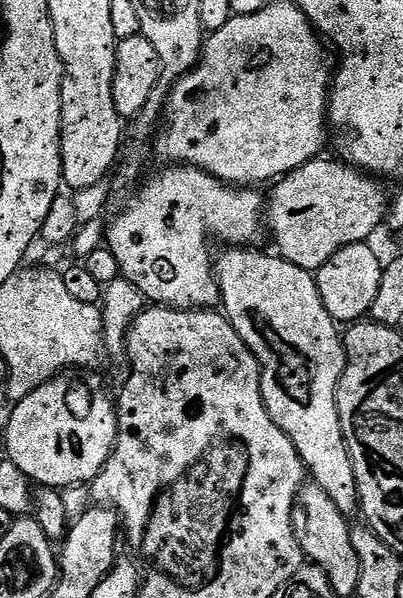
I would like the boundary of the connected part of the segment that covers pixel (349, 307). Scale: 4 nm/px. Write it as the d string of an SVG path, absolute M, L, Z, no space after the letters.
M367 242L349 244L338 250L315 274L315 283L321 300L336 323L354 324L366 319L371 312L373 300L377 300L377 288L381 288L384 263L379 262L375 250Z

